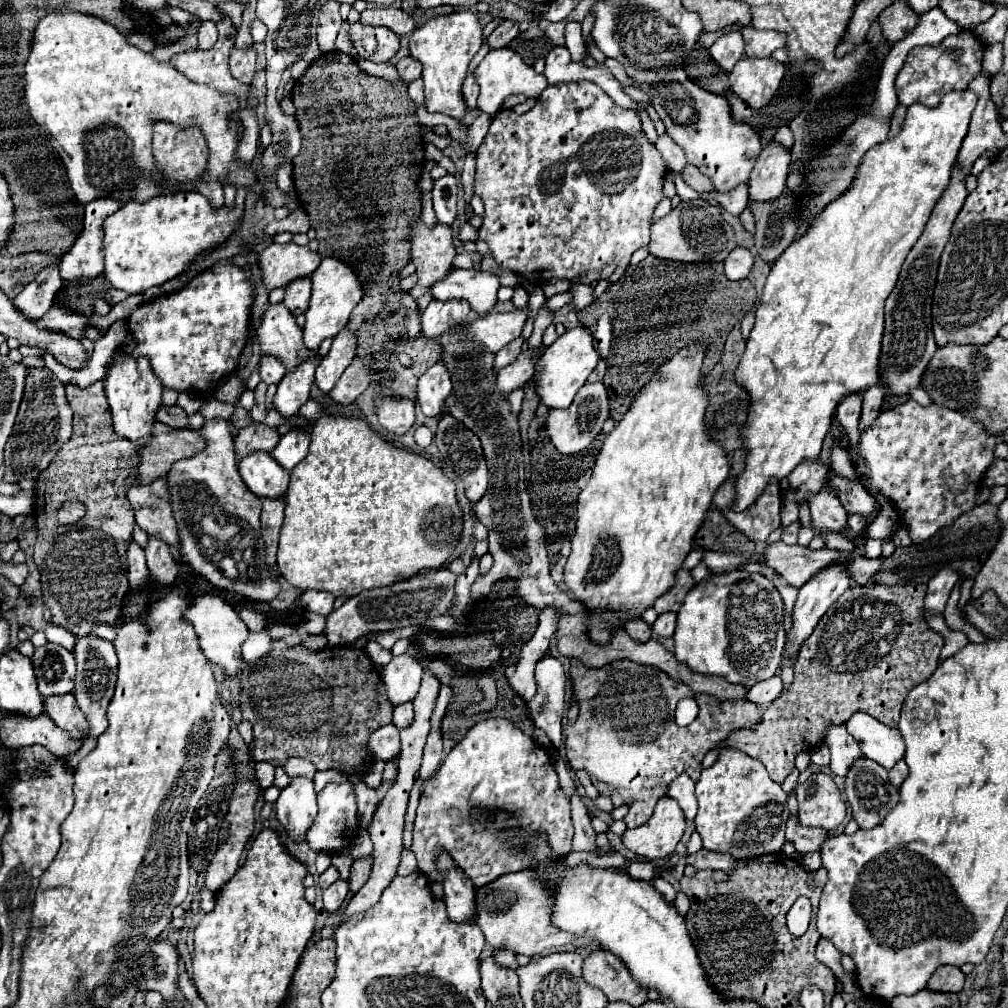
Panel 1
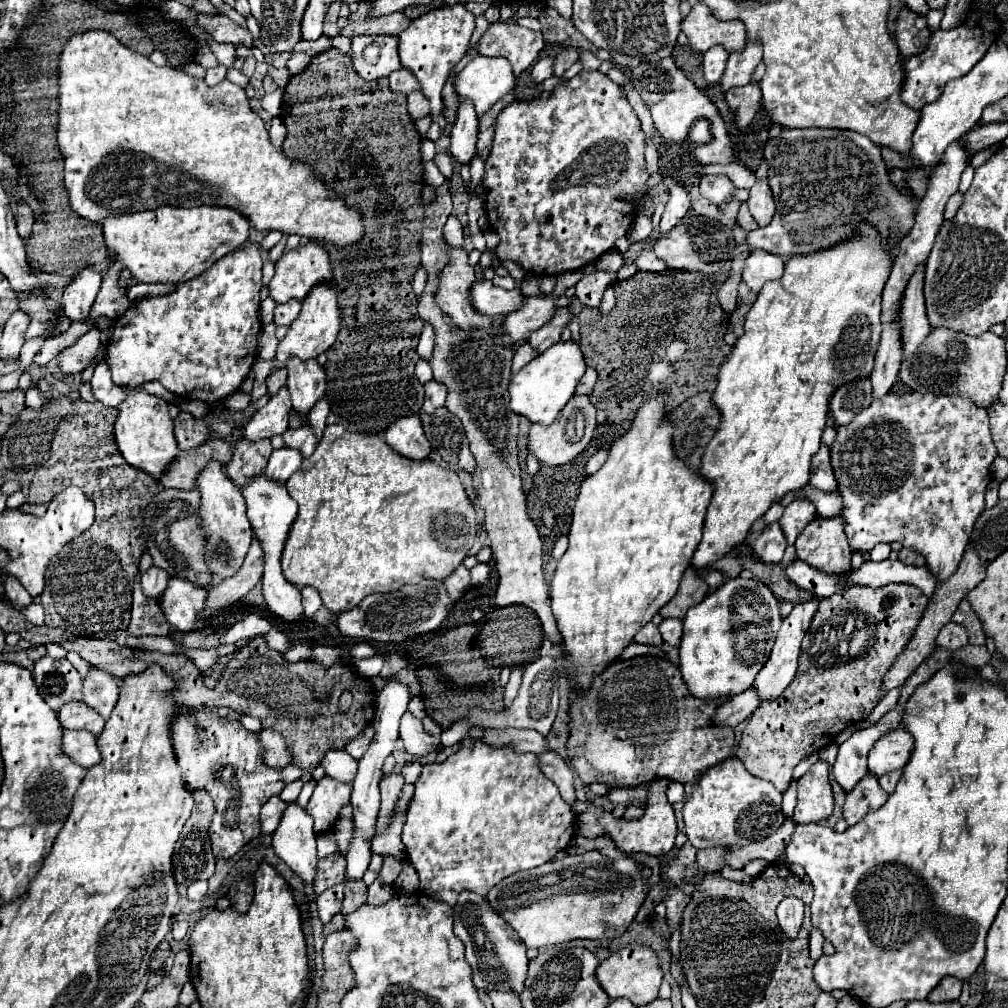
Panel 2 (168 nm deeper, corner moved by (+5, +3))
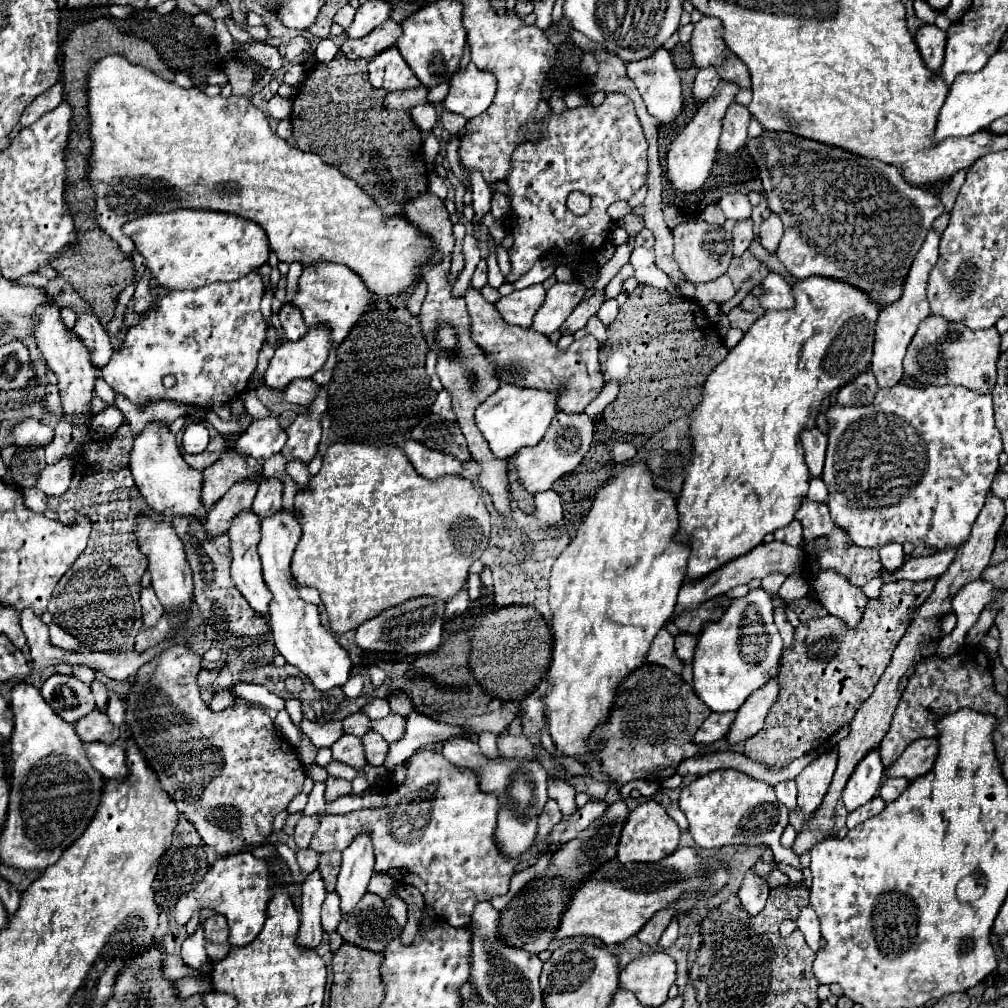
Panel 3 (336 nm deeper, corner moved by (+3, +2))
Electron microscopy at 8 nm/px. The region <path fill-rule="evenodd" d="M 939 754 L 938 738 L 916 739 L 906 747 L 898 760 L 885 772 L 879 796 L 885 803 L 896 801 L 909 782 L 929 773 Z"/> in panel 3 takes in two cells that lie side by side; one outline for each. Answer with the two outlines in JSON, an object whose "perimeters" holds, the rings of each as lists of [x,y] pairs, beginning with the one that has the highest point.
{"perimeters":[[[[938,738],[916,739],[885,772],[885,778],[904,777],[908,782],[929,773],[939,754]]],[[[904,777],[885,778],[879,790],[879,796],[885,803],[892,803],[902,795],[908,785],[909,782]]]]}

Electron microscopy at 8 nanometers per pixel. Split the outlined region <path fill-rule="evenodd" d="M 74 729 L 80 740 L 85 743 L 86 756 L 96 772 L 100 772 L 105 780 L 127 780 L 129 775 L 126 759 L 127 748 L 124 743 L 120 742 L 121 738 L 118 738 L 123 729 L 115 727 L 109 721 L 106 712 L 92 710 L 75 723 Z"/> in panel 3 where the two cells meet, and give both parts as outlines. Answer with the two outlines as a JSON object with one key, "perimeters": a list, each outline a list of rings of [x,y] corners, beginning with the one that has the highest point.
{"perimeters":[[[[97,711],[87,713],[85,717],[75,723],[74,729],[83,743],[100,742],[111,745],[121,741],[122,728],[115,727],[108,719],[107,713]]],[[[88,742],[85,744],[85,753],[88,757],[90,764],[96,772],[100,772],[105,780],[127,780],[129,769],[126,759],[127,748],[122,742],[117,742],[111,745],[100,742]]]]}

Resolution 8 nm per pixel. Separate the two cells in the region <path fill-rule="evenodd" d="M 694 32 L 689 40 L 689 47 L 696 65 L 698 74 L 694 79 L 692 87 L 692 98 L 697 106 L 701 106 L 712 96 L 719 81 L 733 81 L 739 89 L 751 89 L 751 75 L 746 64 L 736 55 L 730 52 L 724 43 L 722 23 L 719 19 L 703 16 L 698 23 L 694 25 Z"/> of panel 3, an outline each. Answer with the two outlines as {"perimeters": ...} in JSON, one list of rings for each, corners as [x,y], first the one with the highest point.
{"perimeters":[[[[703,16],[693,30],[689,47],[697,69],[713,67],[721,80],[733,81],[739,89],[751,89],[750,71],[726,47],[721,21]]],[[[708,67],[699,69],[698,74],[694,79],[692,87],[692,98],[697,106],[701,106],[705,101],[712,96],[712,92],[716,89],[719,81],[721,81],[716,69]]]]}

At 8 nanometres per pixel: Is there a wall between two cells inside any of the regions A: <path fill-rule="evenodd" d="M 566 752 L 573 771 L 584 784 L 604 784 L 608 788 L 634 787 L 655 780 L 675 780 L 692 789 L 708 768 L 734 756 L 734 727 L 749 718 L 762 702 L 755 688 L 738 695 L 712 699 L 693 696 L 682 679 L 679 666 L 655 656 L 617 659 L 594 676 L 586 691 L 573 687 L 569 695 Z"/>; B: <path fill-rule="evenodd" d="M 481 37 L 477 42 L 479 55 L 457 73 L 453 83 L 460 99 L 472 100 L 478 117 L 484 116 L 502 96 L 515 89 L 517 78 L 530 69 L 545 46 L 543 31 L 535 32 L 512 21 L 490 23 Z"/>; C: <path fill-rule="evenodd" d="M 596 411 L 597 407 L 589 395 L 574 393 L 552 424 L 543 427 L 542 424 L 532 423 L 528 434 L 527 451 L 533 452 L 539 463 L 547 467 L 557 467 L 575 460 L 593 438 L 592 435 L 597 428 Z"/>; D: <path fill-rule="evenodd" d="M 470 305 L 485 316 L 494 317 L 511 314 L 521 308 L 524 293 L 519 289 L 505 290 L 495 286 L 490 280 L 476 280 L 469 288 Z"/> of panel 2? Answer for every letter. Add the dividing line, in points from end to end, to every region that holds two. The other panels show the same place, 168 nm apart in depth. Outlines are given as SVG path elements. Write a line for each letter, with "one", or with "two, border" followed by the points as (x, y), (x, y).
A: two, border (731, 695), (715, 710), (712, 721), (716, 724), (731, 725), (733, 727)
B: two, border (479, 55), (505, 57), (509, 61), (511, 70), (517, 77)
C: one
D: one

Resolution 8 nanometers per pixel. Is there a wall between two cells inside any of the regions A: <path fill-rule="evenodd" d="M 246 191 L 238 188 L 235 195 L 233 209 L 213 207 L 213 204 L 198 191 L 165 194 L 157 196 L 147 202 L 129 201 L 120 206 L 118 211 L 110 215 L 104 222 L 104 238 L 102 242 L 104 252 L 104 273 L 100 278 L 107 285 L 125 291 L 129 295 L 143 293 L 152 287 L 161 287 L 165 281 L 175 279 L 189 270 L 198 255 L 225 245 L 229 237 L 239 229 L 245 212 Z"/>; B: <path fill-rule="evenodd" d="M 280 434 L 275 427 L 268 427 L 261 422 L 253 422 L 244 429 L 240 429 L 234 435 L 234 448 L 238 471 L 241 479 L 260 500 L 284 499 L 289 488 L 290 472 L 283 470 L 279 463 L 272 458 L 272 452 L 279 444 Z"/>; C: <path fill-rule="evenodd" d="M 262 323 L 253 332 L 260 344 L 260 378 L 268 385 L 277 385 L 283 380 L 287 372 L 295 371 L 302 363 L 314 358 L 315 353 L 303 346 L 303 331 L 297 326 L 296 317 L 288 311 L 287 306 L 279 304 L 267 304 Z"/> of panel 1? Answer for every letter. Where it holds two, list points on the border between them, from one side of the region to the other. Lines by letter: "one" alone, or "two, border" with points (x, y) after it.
A: one
B: two, border (271, 452), (261, 450), (250, 452), (238, 462)
C: two, border (262, 356), (274, 356), (287, 371)

